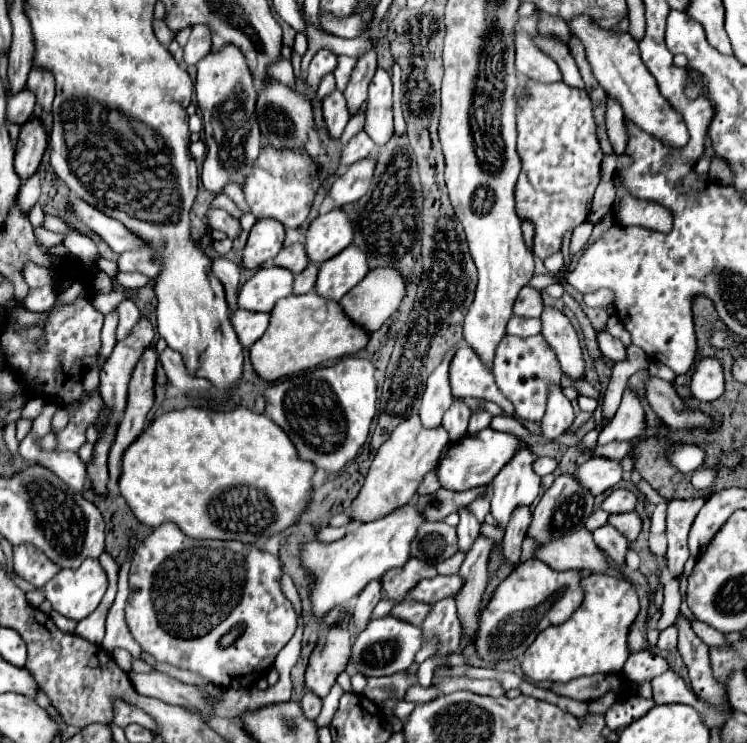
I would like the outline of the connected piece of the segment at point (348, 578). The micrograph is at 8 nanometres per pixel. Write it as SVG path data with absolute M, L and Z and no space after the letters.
M407 503L381 519L359 523L339 541L315 541L311 545L303 545L305 569L309 569L315 577L311 589L311 607L315 617L323 617L329 609L343 605L345 601L361 593L367 583L383 577L383 573L387 573L389 569L403 567L411 557L409 547L421 523L425 523L423 511L419 511L413 503Z

